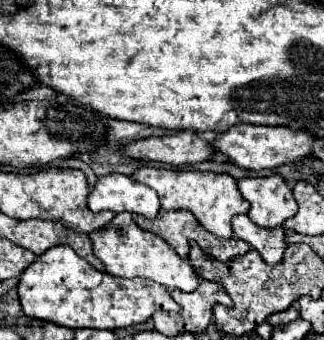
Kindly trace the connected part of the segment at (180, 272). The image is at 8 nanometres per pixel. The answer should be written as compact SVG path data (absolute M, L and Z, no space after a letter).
M119 213L115 215L105 229L97 229L91 235L93 241L93 253L101 259L109 275L117 277L143 277L151 279L155 283L165 285L169 291L181 289L181 291L193 291L199 285L199 275L193 271L189 259L181 259L175 249L171 249L161 237L155 233L149 233L145 229L139 229L139 225L133 221L131 213Z

